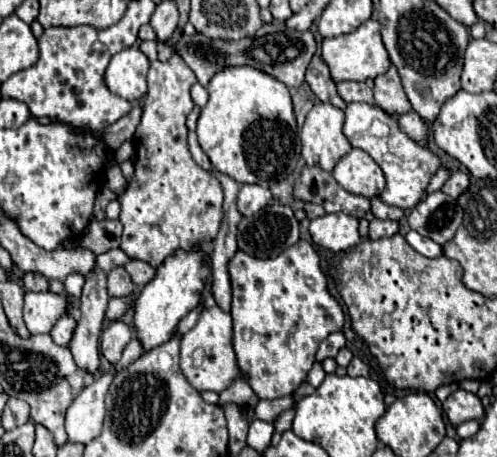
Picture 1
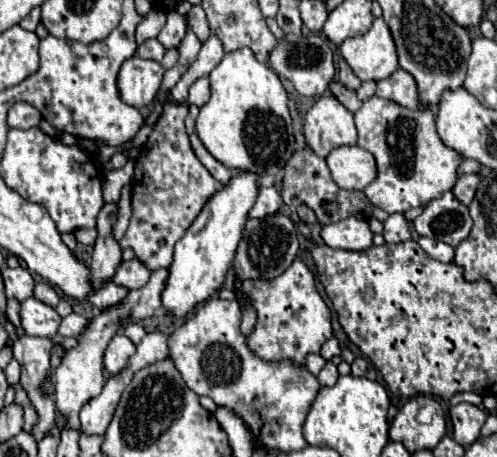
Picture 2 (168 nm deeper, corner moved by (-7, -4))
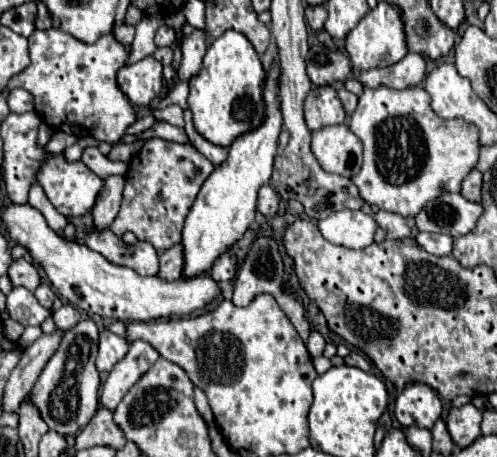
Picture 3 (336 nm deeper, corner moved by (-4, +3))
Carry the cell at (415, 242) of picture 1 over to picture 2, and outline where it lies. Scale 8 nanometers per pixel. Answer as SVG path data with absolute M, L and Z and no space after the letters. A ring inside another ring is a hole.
M420 237L418 239L418 245L436 261L442 261L442 263L450 263L452 257L454 257L454 249L442 241L434 241L434 239L428 239L428 237Z

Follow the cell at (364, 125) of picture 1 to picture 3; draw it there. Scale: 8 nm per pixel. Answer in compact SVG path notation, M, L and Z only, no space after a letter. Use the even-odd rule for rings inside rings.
M387 86L363 88L359 96L359 106L349 120L349 130L363 142L363 166L357 176L353 176L353 184L359 188L361 198L367 204L377 204L385 212L399 214L403 218L415 218L421 208L441 196L443 192L459 192L463 178L477 166L479 162L479 132L473 124L465 124L465 120L441 120L429 104L429 94L421 86L395 90Z

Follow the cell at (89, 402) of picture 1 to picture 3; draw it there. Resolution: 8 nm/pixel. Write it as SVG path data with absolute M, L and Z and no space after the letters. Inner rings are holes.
M133 342L129 346L129 352L121 362L113 366L109 372L103 388L101 388L101 406L115 410L117 404L123 400L125 392L157 362L159 352L147 344L147 342Z

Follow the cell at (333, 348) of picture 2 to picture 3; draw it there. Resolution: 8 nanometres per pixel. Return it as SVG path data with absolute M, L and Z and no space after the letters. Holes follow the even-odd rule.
M311 332L309 340L307 340L307 350L311 356L321 356L323 354L323 348L325 348L325 340L319 332Z

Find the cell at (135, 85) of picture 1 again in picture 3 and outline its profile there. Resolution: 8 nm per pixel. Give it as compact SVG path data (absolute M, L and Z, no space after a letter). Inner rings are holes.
M149 56L137 64L123 66L117 74L117 82L133 106L147 106L163 88L161 62Z

